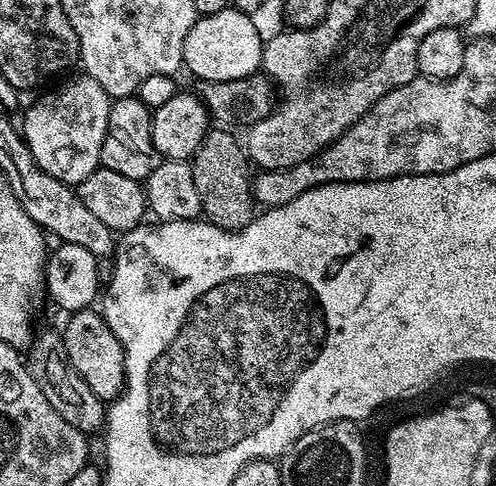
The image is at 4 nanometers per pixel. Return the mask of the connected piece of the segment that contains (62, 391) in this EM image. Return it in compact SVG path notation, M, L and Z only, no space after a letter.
M41 331L36 335L27 354L27 367L35 378L36 384L43 391L43 396L58 411L65 422L75 426L86 436L97 435L104 429L107 415L106 403L95 395L94 391L83 382L81 376L72 371L66 358L64 337L57 331Z

